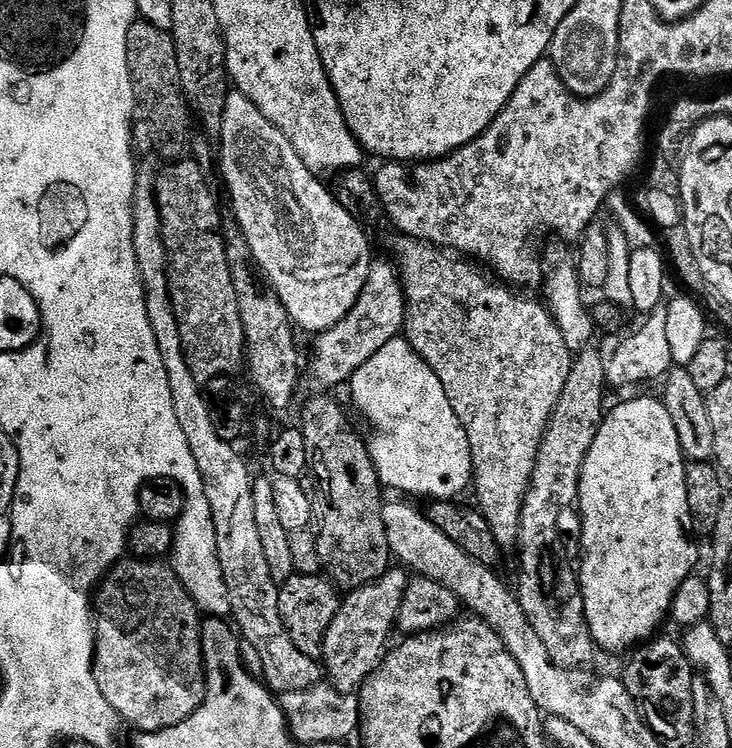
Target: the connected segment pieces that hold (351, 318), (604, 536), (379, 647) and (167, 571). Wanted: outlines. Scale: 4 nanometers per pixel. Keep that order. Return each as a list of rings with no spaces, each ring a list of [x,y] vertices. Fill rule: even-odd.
[[[373,259],[362,294],[358,298],[356,305],[350,310],[350,314],[346,314],[346,318],[342,318],[342,322],[330,326],[315,337],[316,345],[312,348],[312,372],[316,375],[317,382],[324,387],[321,389],[332,390],[328,388],[336,388],[339,384],[347,385],[351,381],[353,374],[363,364],[370,362],[370,358],[374,358],[374,354],[378,354],[378,350],[382,350],[382,346],[386,346],[386,342],[397,339],[401,335],[405,324],[404,285],[400,282],[398,269],[391,259]]]
[[[640,396],[637,400],[628,400],[605,415],[601,428],[598,430],[594,444],[590,447],[588,457],[584,459],[584,467],[580,469],[580,487],[578,489],[578,507],[584,522],[582,537],[582,563],[580,565],[580,585],[586,602],[589,626],[592,636],[601,649],[613,648],[620,652],[623,648],[635,649],[657,635],[660,623],[669,619],[672,602],[680,588],[689,583],[688,575],[696,568],[696,559],[700,552],[692,541],[694,517],[691,502],[688,500],[688,469],[686,457],[682,450],[682,442],[678,438],[678,426],[674,426],[674,418],[670,418],[670,410],[666,410],[663,399],[652,396]]]
[[[389,570],[380,580],[365,588],[349,591],[343,597],[336,620],[324,635],[322,660],[331,683],[340,691],[355,693],[363,688],[372,673],[384,662],[390,648],[388,639],[392,631],[397,631],[404,592],[410,583],[410,576],[396,571]]]
[[[124,558],[104,577],[94,596],[98,613],[96,627],[96,681],[114,706],[121,721],[130,723],[140,732],[157,732],[186,722],[194,710],[204,705],[209,695],[208,680],[204,677],[204,640],[202,612],[176,576],[171,563],[163,559],[141,560]]]

